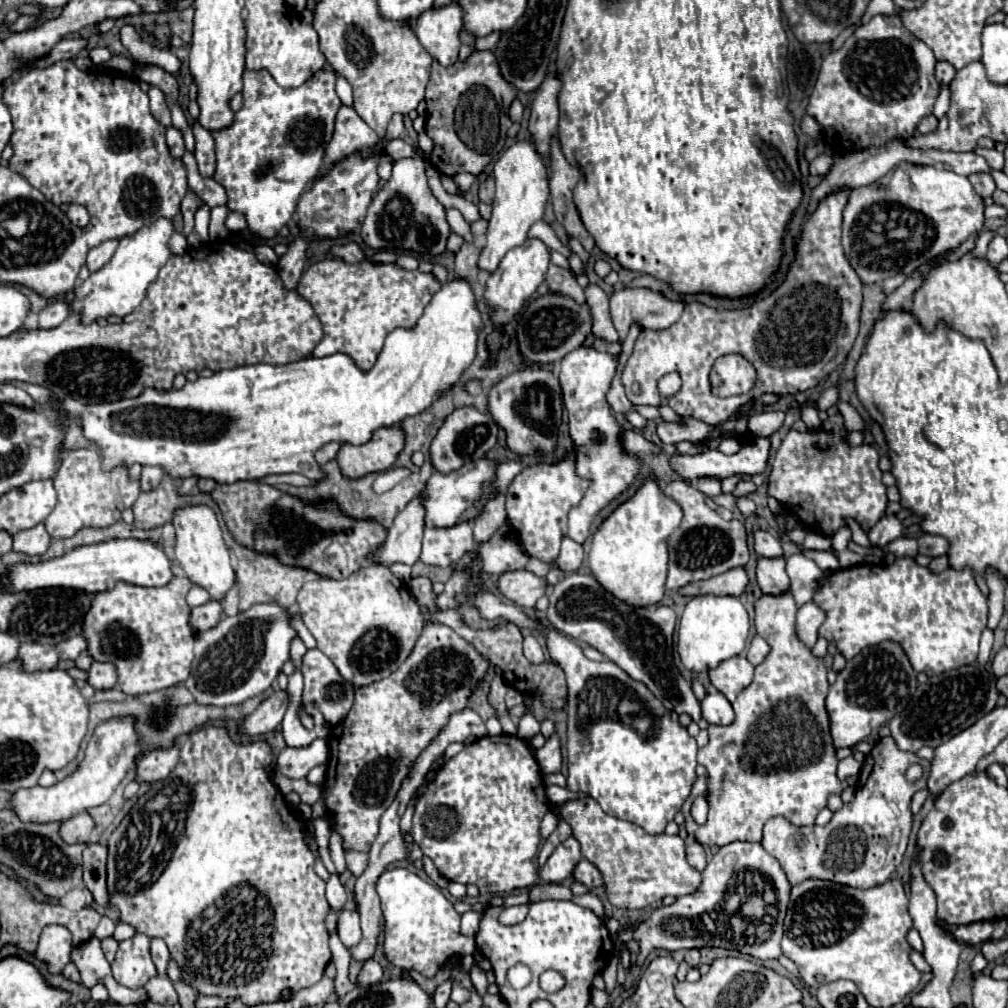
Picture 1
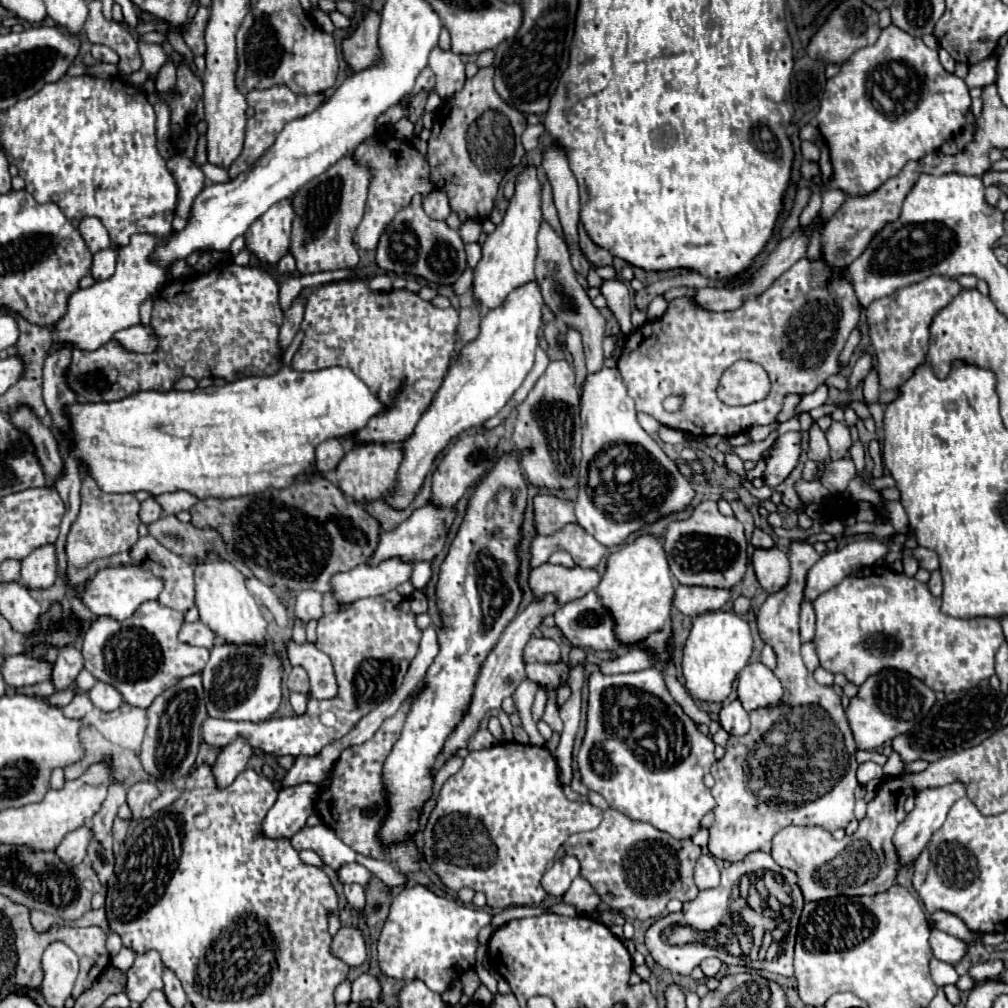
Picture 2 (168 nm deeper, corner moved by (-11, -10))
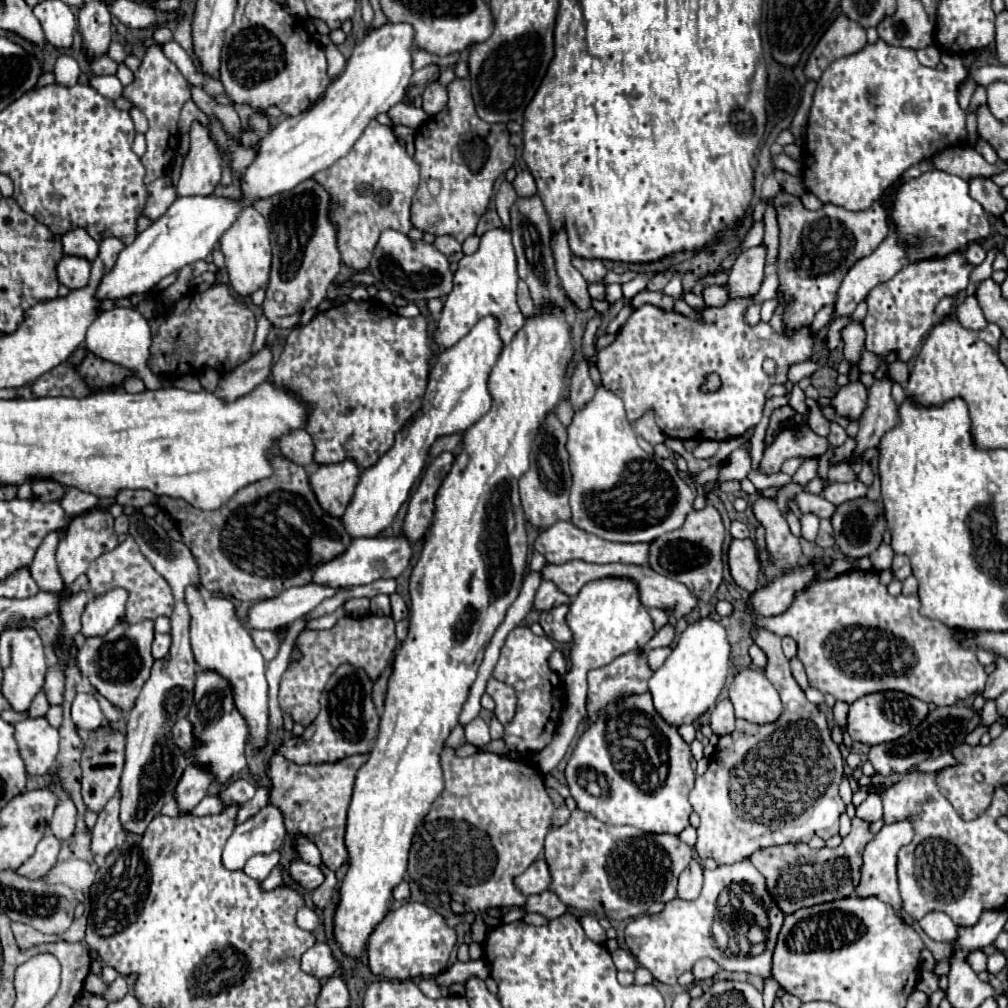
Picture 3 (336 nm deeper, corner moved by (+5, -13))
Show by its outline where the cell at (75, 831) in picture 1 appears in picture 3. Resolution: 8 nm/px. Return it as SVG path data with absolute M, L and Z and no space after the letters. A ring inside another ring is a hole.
M52 833L44 835L36 847L36 853L24 865L20 865L16 871L28 879L40 879L40 877L48 875L48 871L58 861L60 847L62 847L62 843L56 835L52 835Z

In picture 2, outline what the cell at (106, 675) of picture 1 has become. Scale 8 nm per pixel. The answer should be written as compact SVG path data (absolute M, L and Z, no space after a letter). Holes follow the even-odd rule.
M96 682L96 686L88 692L88 696L90 696L92 704L102 712L112 712L122 706L120 692L114 686L108 686L104 682Z

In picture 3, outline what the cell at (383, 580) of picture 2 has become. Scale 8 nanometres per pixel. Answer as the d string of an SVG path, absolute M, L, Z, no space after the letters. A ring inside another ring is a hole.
M308 583L302 587L286 589L284 593L250 607L246 625L250 629L270 629L270 631L282 629L294 623L298 617L304 617L324 599L334 597L336 593L338 593L336 587L320 583Z

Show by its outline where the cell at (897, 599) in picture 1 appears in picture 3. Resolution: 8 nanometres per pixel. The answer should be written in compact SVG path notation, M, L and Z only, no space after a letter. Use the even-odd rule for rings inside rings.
M848 571L848 573L842 573L834 579L826 579L822 583L814 583L808 591L804 591L802 595L798 595L798 599L792 603L792 607L782 613L782 615L776 615L776 617L756 617L756 625L784 637L784 635L790 635L794 637L794 641L798 643L798 659L804 663L806 667L806 675L808 675L808 681L812 687L820 689L822 693L830 693L834 695L834 699L838 701L846 701L846 703L854 703L858 697L866 695L866 693L874 693L874 691L884 691L884 689L894 689L894 691L904 691L912 697L918 697L926 703L934 703L934 705L954 705L958 699L966 699L974 693L980 693L986 685L986 673L984 673L984 667L978 663L976 659L976 649L972 647L966 647L964 641L960 639L960 635L966 635L966 637L974 637L976 631L968 631L968 629L952 629L940 621L932 621L928 617L922 617L918 613L920 609L920 599L914 597L914 595L890 595L886 585L880 583L878 579L878 573L876 571Z

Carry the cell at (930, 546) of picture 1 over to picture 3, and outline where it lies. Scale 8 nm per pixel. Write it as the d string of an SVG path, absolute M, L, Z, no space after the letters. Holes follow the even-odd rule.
M894 555L894 563L892 563L892 569L894 569L894 577L904 581L906 577L912 575L912 565L908 561L906 555Z

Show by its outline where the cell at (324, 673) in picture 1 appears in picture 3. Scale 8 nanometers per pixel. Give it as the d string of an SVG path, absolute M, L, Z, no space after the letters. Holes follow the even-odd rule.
M252 631L252 639L266 661L272 661L278 655L280 637L276 631Z

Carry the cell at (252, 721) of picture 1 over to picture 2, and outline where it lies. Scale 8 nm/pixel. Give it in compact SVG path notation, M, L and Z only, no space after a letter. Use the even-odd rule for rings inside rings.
M240 738L240 742L230 742L228 746L224 746L224 750L220 750L216 758L216 764L212 766L216 786L218 788L230 786L236 780L236 776L246 768L250 756L252 748L244 742L244 738Z

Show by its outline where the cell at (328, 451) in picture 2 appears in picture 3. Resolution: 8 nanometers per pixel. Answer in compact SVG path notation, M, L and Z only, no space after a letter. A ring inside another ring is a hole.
M304 429L284 435L280 439L278 447L284 457L288 457L290 461L294 461L302 467L308 467L314 463L314 443L312 443L312 437Z

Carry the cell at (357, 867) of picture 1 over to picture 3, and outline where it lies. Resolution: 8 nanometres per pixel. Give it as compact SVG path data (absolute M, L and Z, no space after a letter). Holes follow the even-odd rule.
M300 859L292 861L290 867L288 867L288 871L290 871L290 875L292 875L302 887L306 887L306 889L310 889L310 891L316 889L316 887L320 887L322 881L324 881L324 871L322 871L320 867L310 865L310 863L304 863L304 861L300 861Z

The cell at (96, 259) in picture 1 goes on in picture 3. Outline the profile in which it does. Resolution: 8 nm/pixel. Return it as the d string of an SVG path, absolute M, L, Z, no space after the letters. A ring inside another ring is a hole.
M64 255L58 263L58 279L68 289L80 289L88 285L90 279L90 261L84 257L70 257Z

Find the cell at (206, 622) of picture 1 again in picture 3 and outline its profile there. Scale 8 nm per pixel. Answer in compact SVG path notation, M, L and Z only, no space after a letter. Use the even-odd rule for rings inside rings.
M158 633L154 637L154 643L152 643L152 655L154 655L154 659L162 659L168 653L170 645L172 645L172 635L170 633L164 633L164 635Z

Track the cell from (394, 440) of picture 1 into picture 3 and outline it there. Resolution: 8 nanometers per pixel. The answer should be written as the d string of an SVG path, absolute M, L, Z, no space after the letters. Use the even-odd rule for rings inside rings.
M352 459L340 463L318 465L314 475L310 475L310 485L318 497L318 503L332 517L342 517L348 503L354 497L356 485L360 481L360 467Z

